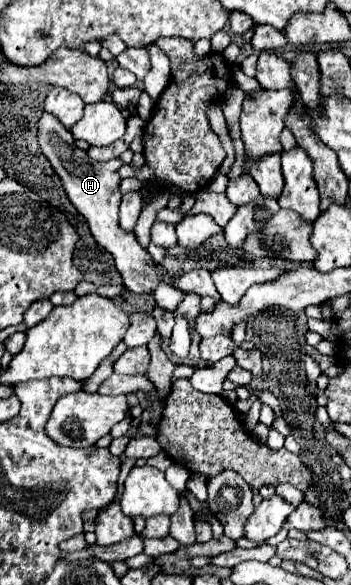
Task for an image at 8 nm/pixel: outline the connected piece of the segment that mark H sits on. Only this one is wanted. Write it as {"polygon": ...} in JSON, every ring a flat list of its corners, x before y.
{"polygon":[[43,113,41,123,39,123,39,145,41,145,41,151,45,153,45,157,55,167,57,175,61,177,69,201,87,219,91,235,95,237,95,241,101,247,105,247,105,251,109,251,113,255,115,267,123,279,125,289,129,289,131,293,153,293,155,287,163,281,163,283,167,283,179,291,197,293,201,297,213,297,215,303,219,303,221,297,215,291,215,285,211,283,211,273,207,269,195,269,195,271,183,273,173,281,173,277,167,273,167,269,163,269,163,265,155,263,155,259,149,255,149,251,145,247,141,247,135,233,127,233,119,227,119,203,121,203,119,169,123,165,121,159,111,159,107,163,99,163,99,161,89,159,87,151,75,147,73,135,67,129,63,129,61,123,57,123,57,119,49,113]]}

